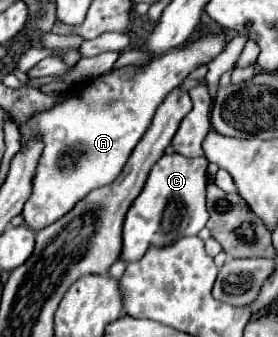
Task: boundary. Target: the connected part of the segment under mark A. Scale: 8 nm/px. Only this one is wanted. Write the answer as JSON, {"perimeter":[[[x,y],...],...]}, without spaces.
{"perimeter":[[[207,33],[189,45],[177,47],[153,59],[143,69],[129,65],[111,71],[99,77],[95,85],[71,91],[65,95],[61,105],[55,105],[51,111],[39,113],[21,125],[23,141],[33,133],[39,133],[45,141],[39,167],[33,177],[33,193],[23,207],[25,225],[33,231],[41,231],[69,213],[73,205],[85,199],[93,189],[113,181],[127,163],[131,149],[149,129],[165,95],[179,87],[193,69],[211,63],[227,47],[227,43],[225,33]]]}

